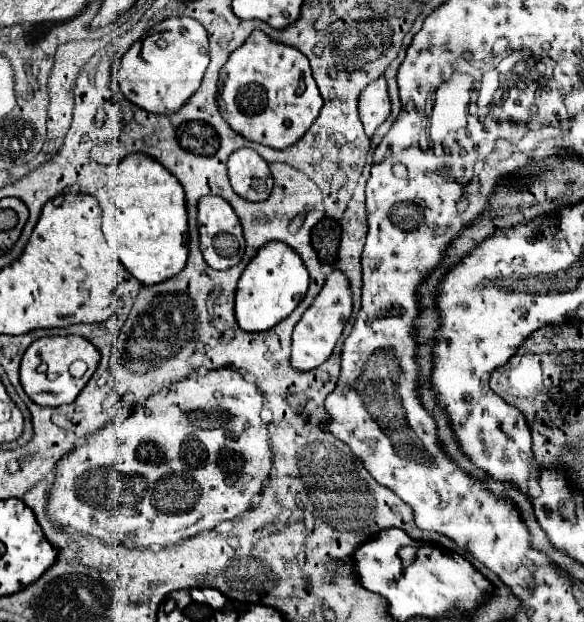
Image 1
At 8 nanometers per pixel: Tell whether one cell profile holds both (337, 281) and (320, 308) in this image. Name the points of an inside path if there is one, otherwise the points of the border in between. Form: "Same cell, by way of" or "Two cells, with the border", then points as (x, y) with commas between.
Same cell, by way of (331, 295)

